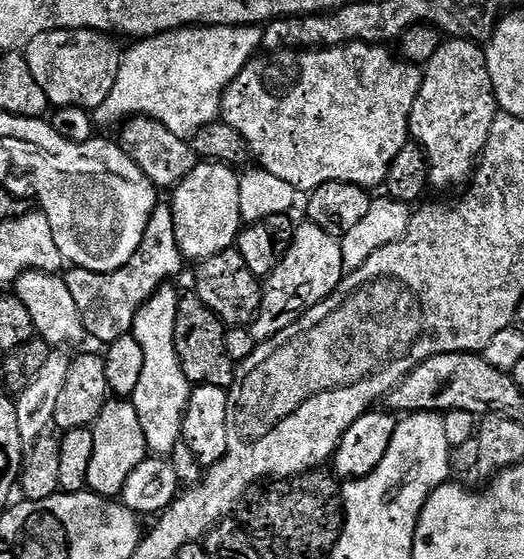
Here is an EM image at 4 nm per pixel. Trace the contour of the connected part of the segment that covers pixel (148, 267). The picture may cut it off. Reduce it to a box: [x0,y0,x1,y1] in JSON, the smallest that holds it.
[65,204,185,343]

